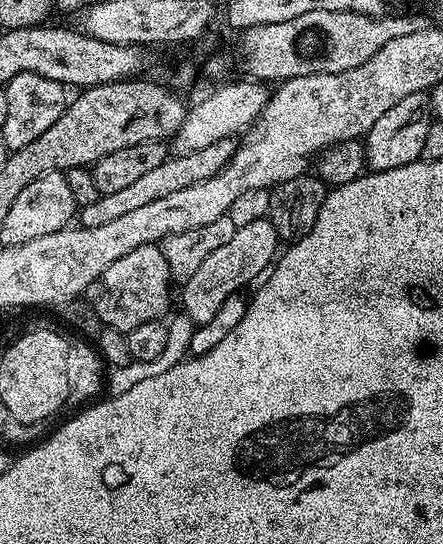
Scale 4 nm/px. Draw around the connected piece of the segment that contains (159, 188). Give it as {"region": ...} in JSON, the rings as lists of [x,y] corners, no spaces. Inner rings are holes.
{"region":[[[228,136],[219,142],[211,142],[211,146],[203,146],[203,150],[181,152],[176,154],[177,156],[166,155],[165,160],[159,162],[159,166],[143,174],[134,184],[128,185],[124,190],[115,190],[115,194],[103,194],[98,200],[91,202],[91,206],[80,209],[80,227],[91,228],[103,226],[106,222],[115,222],[115,218],[136,210],[138,206],[147,206],[159,198],[164,198],[167,194],[175,194],[179,190],[184,190],[186,186],[195,186],[199,182],[207,182],[207,178],[215,178],[215,174],[219,174],[219,170],[223,170],[223,166],[231,162],[238,147],[238,141]]]}

